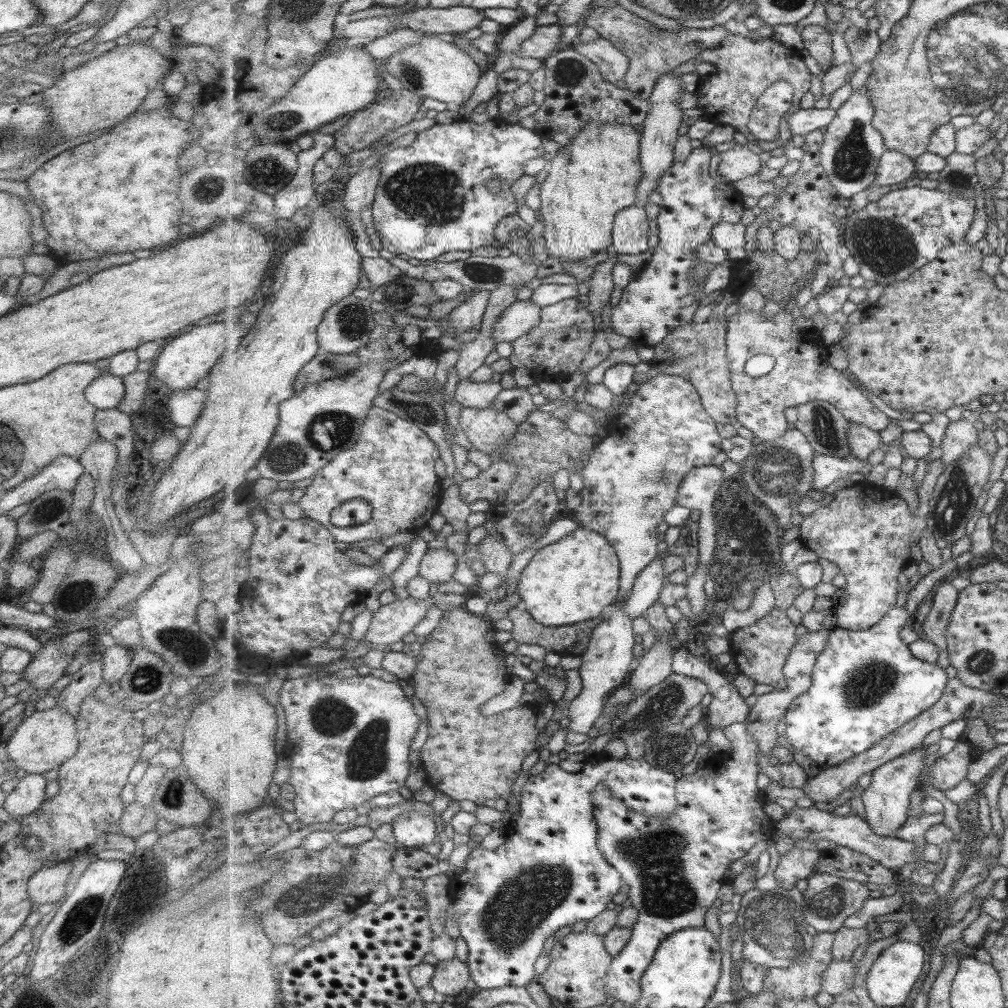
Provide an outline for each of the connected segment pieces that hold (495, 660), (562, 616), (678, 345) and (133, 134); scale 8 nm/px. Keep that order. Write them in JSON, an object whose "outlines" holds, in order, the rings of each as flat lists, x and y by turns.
{"outlines":[[[465,606,445,611,441,625,433,635,426,637,422,653,416,657,417,670,411,677,416,698,427,709,430,724,427,742,420,750,425,770,429,774,430,786,447,793,455,801,471,800,479,806,483,806,487,800,503,798,508,801,512,798,513,786,522,773,525,758,529,758,539,741,544,740,541,732,541,710,539,706,535,708,534,703,523,704,489,718,481,714,481,706,497,694,503,694,513,681,505,666,507,654,495,642,485,640,490,632,489,624,473,612,467,611]],[[582,526,560,542,541,548,519,580,519,593,533,619,549,627,575,625,599,619,605,606,617,601,620,559,603,534]],[[724,315,707,318,702,323,689,323,674,330,661,344,655,346,655,359,649,364,653,368,658,368,661,374,677,375,688,379,696,386,698,393,702,396,702,402,710,415,719,424,731,424,738,426,738,396,732,387,731,371,729,370,728,343,726,340,728,331,728,319]],[[169,105,157,110,137,110,126,116,117,124,110,128,109,132,101,134,99,138,90,142,83,142,79,146,67,148,65,152,61,152,51,159,47,160,41,167,35,169,26,180,29,189,30,199,43,212,41,226,48,232,47,239,44,244,49,248,49,256,59,264,75,262,90,258,99,258,101,255,125,254,132,253,134,250,153,249,155,246,163,246,171,240,177,238,179,228,175,222,179,222,181,216,181,202,177,200,177,190,179,190,179,168,177,168,177,160,185,149,191,145,201,141,201,136,208,125,207,120,188,121,179,120,171,114]]]}

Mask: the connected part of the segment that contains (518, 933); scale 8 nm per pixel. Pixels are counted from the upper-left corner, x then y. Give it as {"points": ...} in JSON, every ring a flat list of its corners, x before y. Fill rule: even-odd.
{"points":[[626,756,597,763,588,761,577,774,563,770,558,764,547,764,542,773,531,775,529,780,522,794,518,825,505,828,506,842,499,848,489,851,479,847,468,855,464,872,457,876,458,899,448,908,448,917,456,918,460,934,466,941,472,980,485,990,527,986,537,980,535,962,543,954,543,942,563,926,588,923,597,918,619,892,626,890,621,873,609,864,599,848,592,797,597,785,605,783,612,790,611,795,625,801,633,810,645,811,649,816,661,818,673,815,678,805,677,776,651,766,644,758,634,760]]}

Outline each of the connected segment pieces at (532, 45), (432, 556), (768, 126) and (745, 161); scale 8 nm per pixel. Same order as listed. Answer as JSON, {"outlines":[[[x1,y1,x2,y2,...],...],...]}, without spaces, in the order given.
{"outlines":[[[559,23,538,26,535,29,535,34,529,39,525,39,521,45,520,55,523,58,547,59,551,53,557,52,557,45,562,39,562,27]],[[447,548,427,550,420,562,420,576,434,584,449,582,457,567,457,556]],[[785,80,771,84,757,100,750,117,749,130,761,142,779,138,779,126,794,103,794,87]],[[735,144,731,150,719,154,721,157,719,174,730,183,745,180,749,176,759,174,763,168,763,160,759,154,751,152,746,146]]]}

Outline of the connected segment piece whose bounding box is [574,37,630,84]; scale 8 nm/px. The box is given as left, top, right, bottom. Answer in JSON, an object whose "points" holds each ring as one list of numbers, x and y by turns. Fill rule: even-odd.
{"points":[[599,37,593,42,575,44,574,47,599,67,608,82,616,84,618,80,625,81,630,68,629,58,609,39]]}

